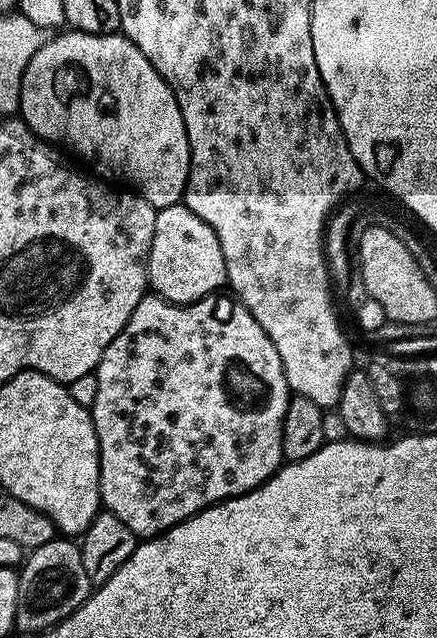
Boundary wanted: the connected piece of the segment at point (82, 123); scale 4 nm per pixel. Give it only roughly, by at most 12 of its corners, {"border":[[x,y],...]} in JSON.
{"border":[[72,30],[31,58],[20,119],[182,203],[175,94],[124,34]]}

